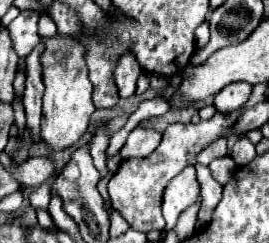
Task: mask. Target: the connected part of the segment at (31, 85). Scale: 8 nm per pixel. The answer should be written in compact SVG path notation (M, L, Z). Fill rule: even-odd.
M37 44L25 58L27 80L23 92L23 106L27 114L27 128L33 132L33 140L39 140L39 120L41 120L41 98L43 98L43 66L41 66L43 44Z

